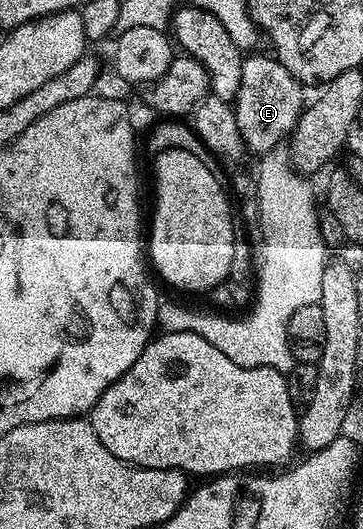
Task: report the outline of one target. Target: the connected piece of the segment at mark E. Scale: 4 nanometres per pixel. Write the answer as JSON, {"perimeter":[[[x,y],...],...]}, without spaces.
{"perimeter":[[[258,53],[244,59],[242,80],[234,99],[234,111],[245,147],[251,153],[253,150],[256,156],[263,156],[277,149],[291,135],[306,106],[306,99],[300,91],[303,90],[301,83],[296,81],[293,74],[286,72],[284,65],[267,53]]]}

